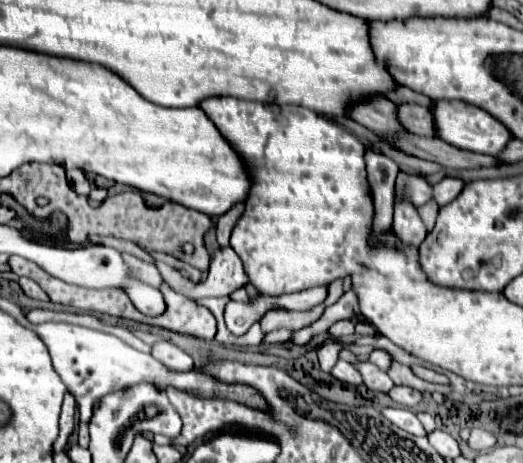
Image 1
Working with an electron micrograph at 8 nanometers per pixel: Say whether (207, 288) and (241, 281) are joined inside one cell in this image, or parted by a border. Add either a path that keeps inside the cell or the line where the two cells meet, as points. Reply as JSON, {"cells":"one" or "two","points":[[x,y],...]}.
{"cells":"one","points":[[224,289]]}

